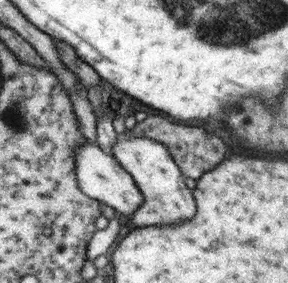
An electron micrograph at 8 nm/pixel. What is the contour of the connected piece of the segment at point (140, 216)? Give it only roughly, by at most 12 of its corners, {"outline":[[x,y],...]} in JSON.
{"outline":[[118,134],[112,154],[131,174],[144,205],[136,228],[196,217],[170,149]]}

